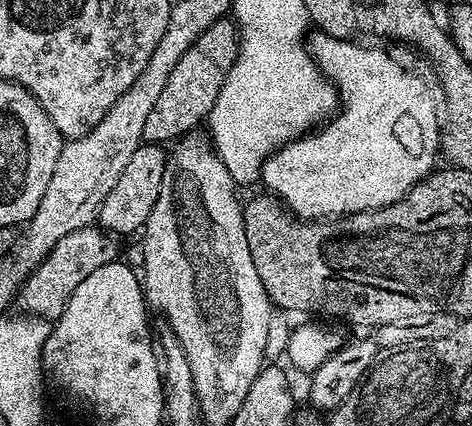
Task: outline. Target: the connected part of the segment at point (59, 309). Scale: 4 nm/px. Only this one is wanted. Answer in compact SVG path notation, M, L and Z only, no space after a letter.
M98 226L82 227L69 237L61 237L57 245L37 265L31 276L23 282L19 288L17 303L20 303L22 310L29 315L37 315L41 319L54 321L61 317L69 297L73 297L73 289L89 277L89 273L101 269L101 265L109 265L120 258L119 247L116 236L100 229Z

